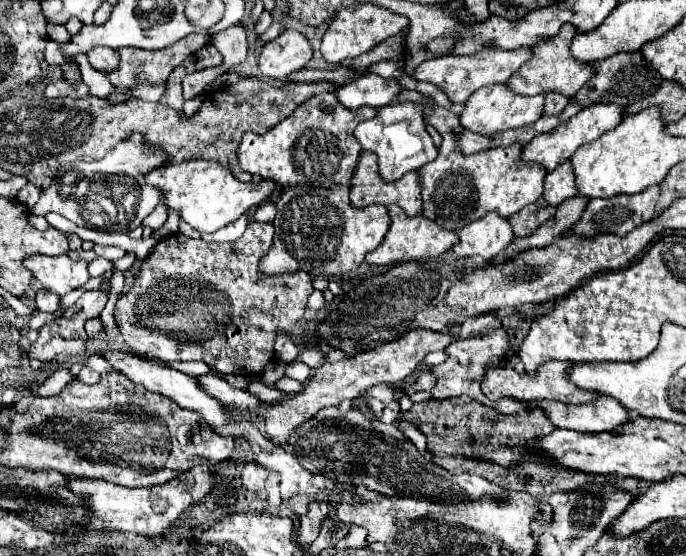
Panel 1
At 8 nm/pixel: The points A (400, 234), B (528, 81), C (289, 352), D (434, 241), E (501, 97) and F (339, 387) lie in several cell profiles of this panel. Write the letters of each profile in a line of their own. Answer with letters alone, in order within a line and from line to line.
A D
B
C
E
F

